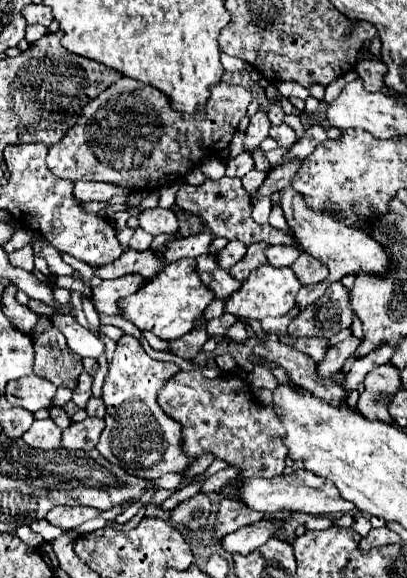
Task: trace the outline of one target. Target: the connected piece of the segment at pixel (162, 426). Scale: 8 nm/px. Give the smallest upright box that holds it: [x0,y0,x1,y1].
[96,333,192,479]

